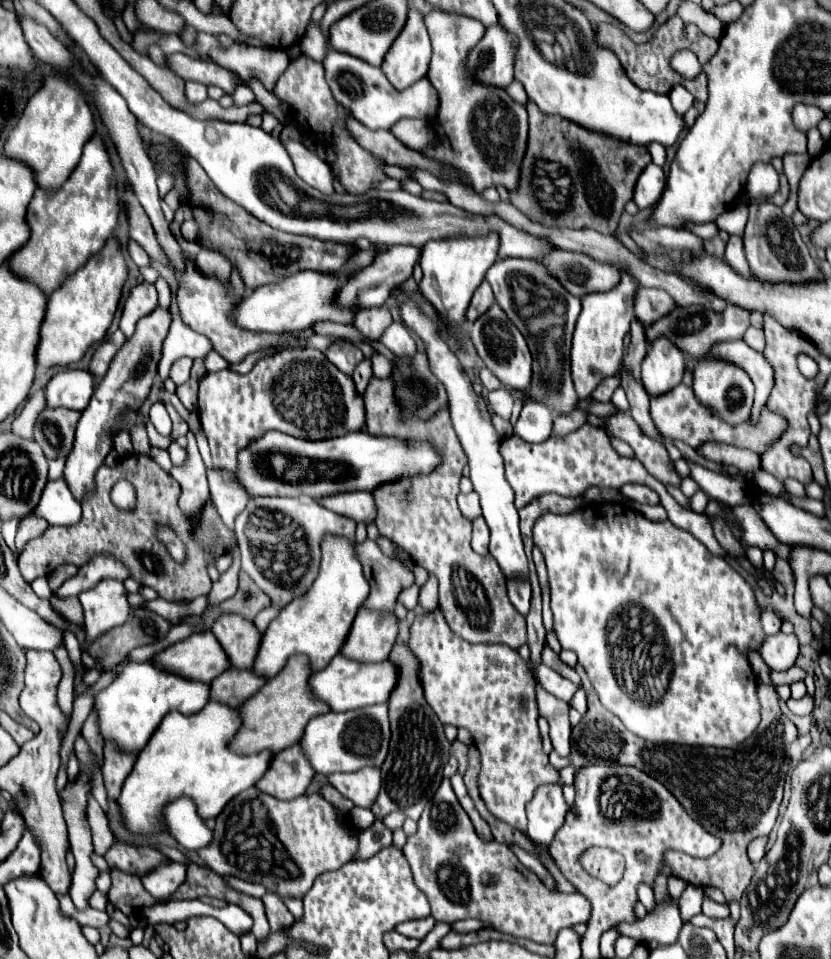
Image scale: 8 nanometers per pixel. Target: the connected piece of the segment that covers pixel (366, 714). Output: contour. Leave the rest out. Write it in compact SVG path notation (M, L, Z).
M374 704L352 712L328 712L308 722L300 746L318 774L356 772L364 766L382 766L390 744L388 704Z

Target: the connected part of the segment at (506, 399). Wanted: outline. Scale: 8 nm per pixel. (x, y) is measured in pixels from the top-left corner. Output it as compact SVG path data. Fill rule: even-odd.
M498 388L498 390L494 390L494 392L488 394L488 404L490 404L490 408L492 408L498 416L502 416L504 420L510 418L512 402L514 402L514 398L512 398L512 394L510 394L506 388Z

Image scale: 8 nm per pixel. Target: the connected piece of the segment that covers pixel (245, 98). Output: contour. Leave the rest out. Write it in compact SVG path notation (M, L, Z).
M242 84L242 86L236 88L236 92L234 92L234 104L236 106L244 106L244 104L254 102L254 100L256 100L256 96L254 96L254 92L246 84Z

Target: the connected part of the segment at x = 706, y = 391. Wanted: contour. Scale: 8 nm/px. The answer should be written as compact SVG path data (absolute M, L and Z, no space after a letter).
M714 358L698 360L694 366L694 386L692 388L696 396L704 400L706 404L712 404L712 408L716 408L720 416L728 420L728 424L740 424L740 420L746 420L750 416L752 402L754 402L754 384L742 368L730 362L714 360Z

